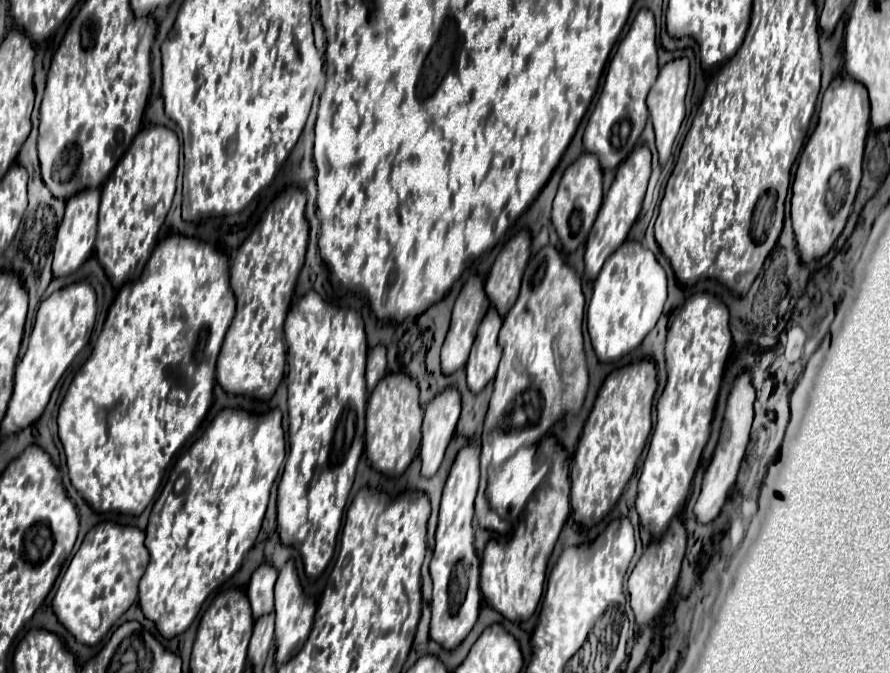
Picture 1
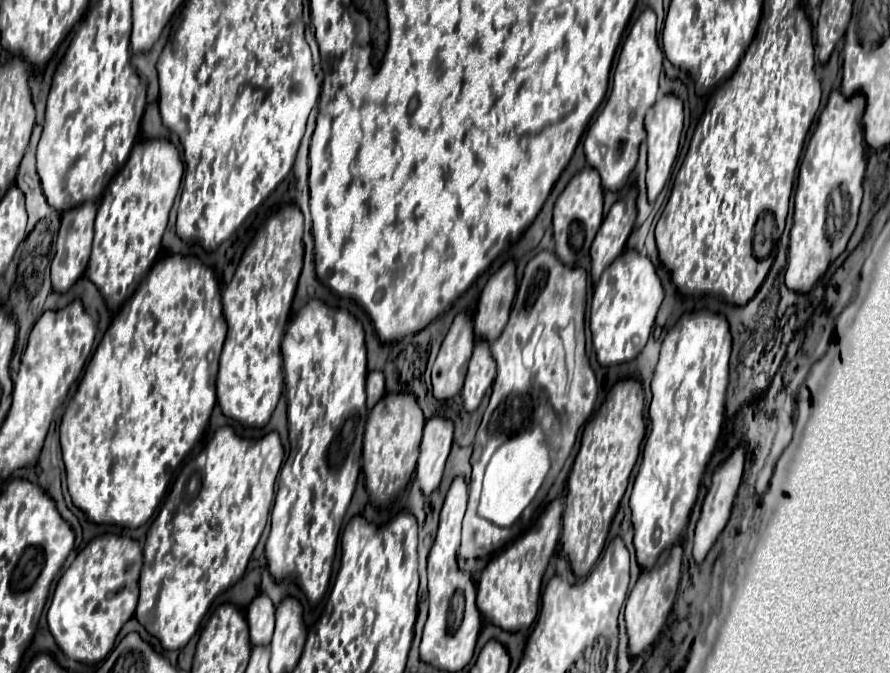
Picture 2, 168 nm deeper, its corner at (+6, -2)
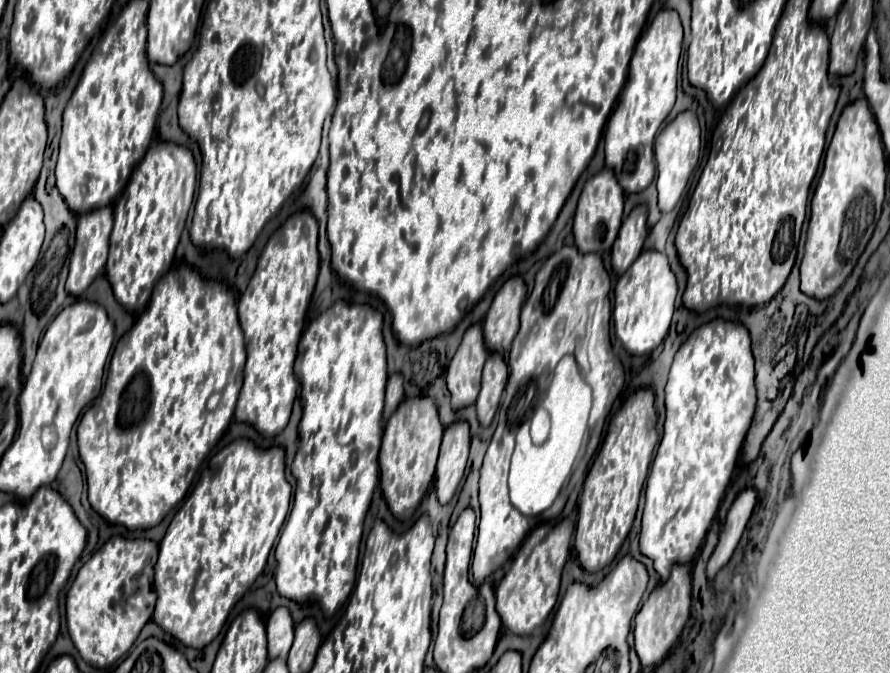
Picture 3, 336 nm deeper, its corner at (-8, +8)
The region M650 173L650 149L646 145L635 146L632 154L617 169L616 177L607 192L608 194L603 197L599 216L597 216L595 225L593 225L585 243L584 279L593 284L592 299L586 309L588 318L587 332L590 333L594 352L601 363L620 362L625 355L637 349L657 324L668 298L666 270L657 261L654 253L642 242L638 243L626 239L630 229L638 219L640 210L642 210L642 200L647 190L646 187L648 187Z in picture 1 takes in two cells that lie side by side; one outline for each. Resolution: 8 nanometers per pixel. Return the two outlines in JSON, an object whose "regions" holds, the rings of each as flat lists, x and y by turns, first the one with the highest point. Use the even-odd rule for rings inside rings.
{"regions":[[[646,145,635,146,630,154,617,169,616,177,610,186,608,194,603,197,603,204,585,243,585,276,584,279,593,283,600,273,606,259,627,240,626,237,637,221,642,200,648,187,651,173,651,152]],[[626,240,615,253,606,259,597,279,592,284,592,299,586,313,587,332,590,333,594,352,601,363,620,362,625,355,642,344,661,316,669,294,666,270,657,261,654,253,642,242]]]}

